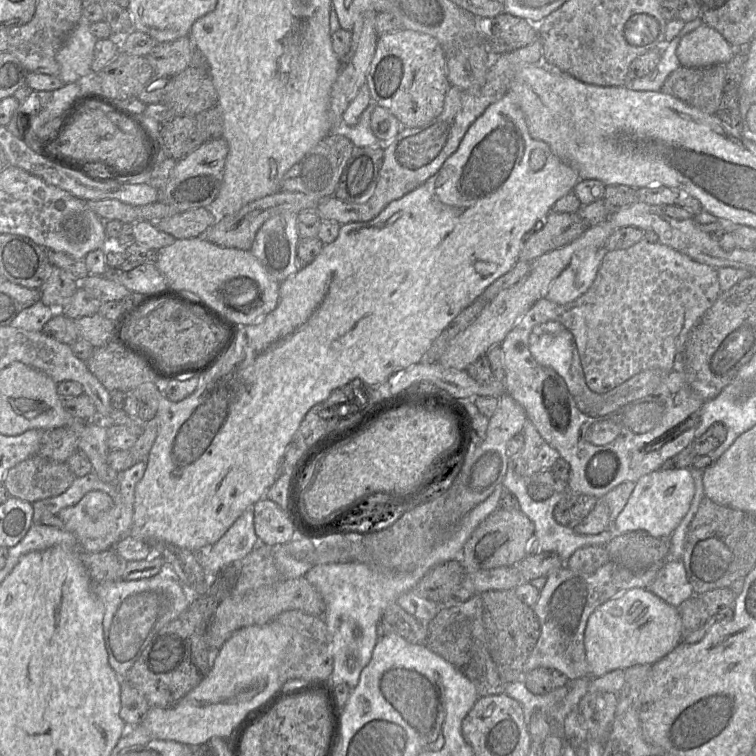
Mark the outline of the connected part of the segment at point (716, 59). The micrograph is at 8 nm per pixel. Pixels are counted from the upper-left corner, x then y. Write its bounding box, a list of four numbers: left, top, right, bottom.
[677,24,736,68]

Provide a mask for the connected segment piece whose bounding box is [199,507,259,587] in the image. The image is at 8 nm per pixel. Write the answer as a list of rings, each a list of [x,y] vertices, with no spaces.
[[[249,507],[214,545],[199,552],[207,587],[224,567],[244,559],[258,543],[253,507]]]

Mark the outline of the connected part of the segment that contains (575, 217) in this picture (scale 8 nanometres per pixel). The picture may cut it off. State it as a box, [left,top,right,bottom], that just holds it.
[519,210,587,262]

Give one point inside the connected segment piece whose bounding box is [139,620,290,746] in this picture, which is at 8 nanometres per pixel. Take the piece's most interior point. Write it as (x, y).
(245, 676)

